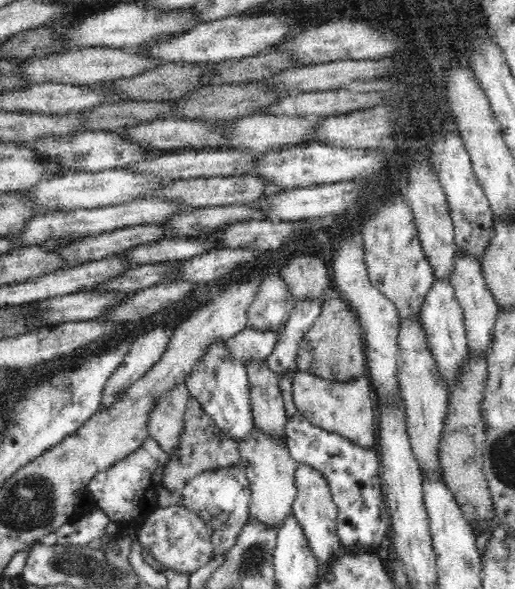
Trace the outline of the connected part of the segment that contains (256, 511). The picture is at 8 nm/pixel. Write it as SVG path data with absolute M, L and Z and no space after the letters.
M253 427L253 430L238 442L238 448L240 459L237 466L245 471L251 491L250 518L273 525L278 530L292 511L296 497L294 476L298 467L297 461L291 456L286 441L281 437L267 435L257 427Z

